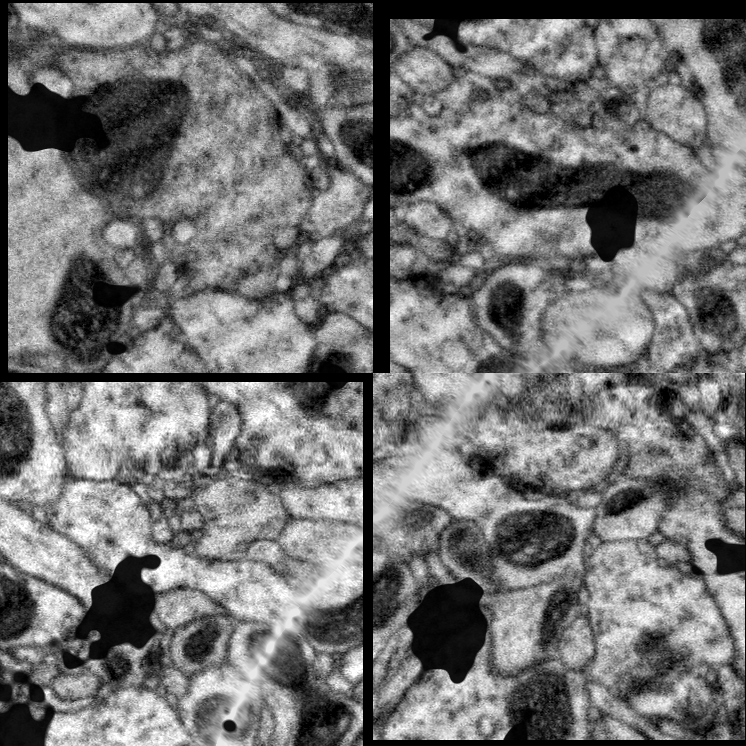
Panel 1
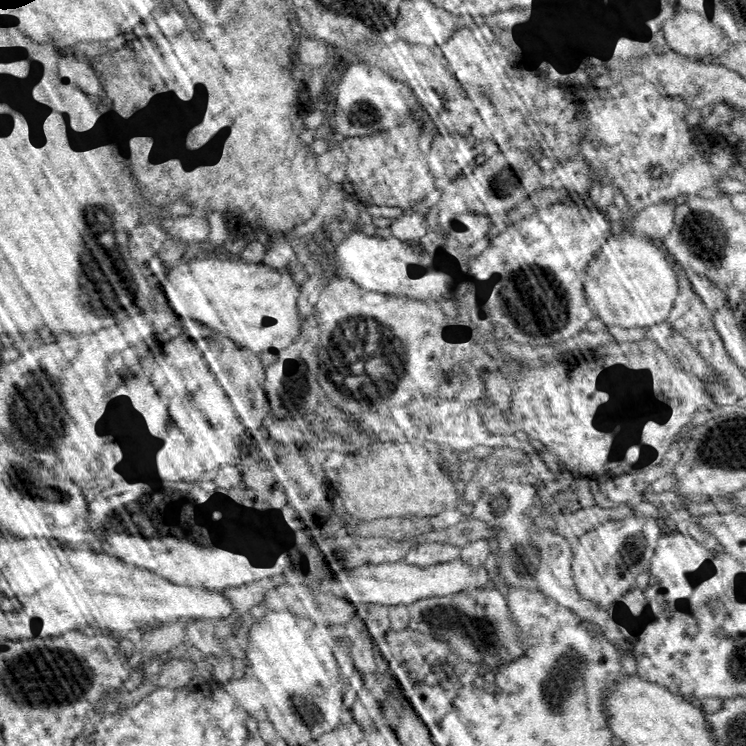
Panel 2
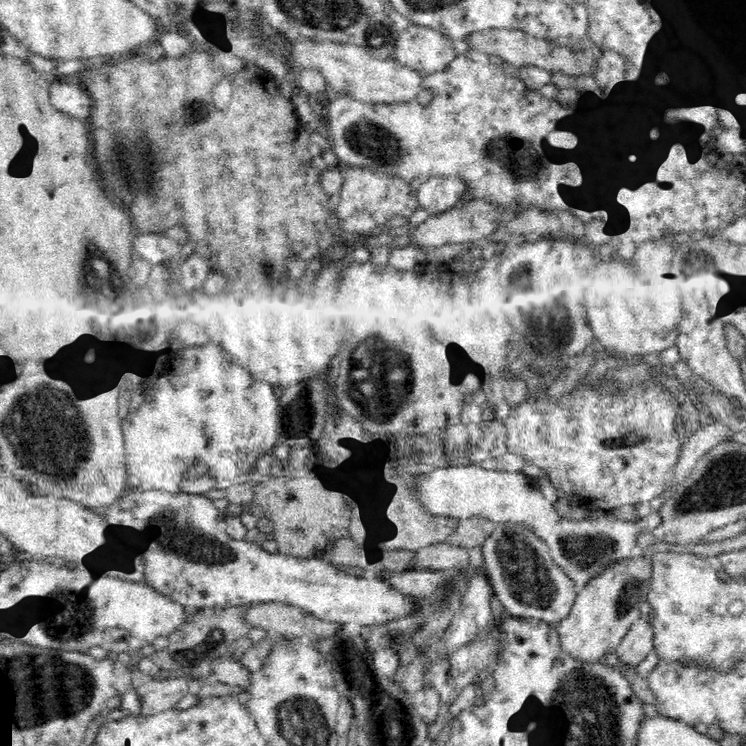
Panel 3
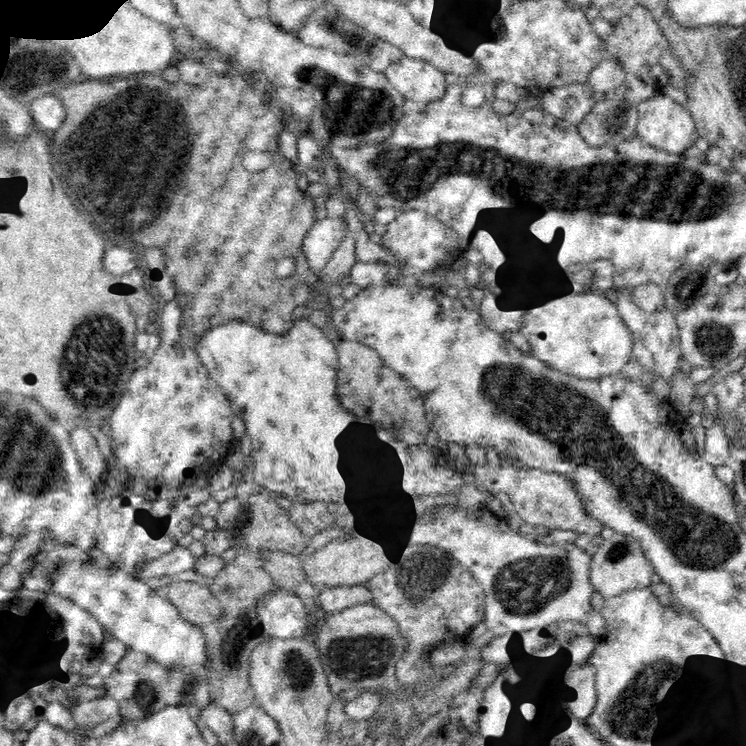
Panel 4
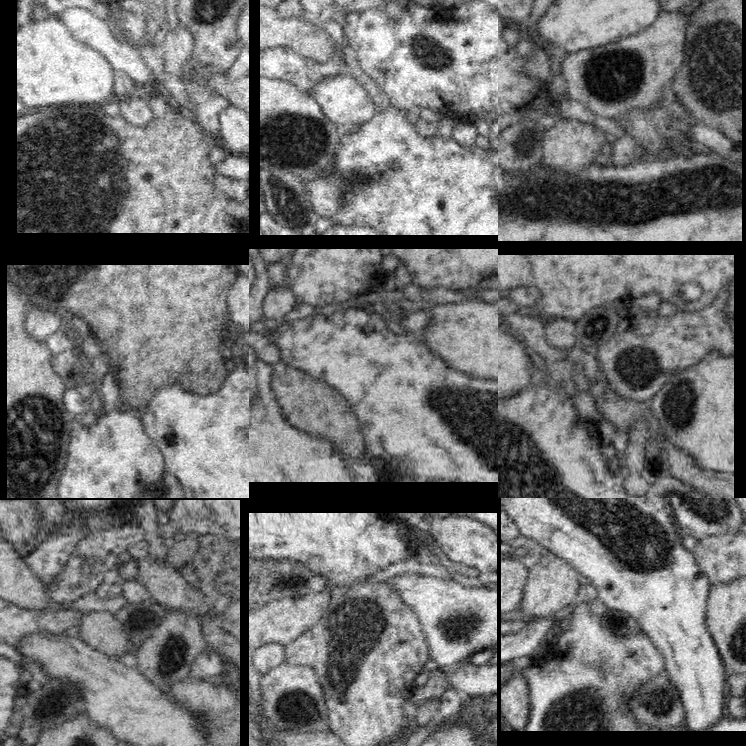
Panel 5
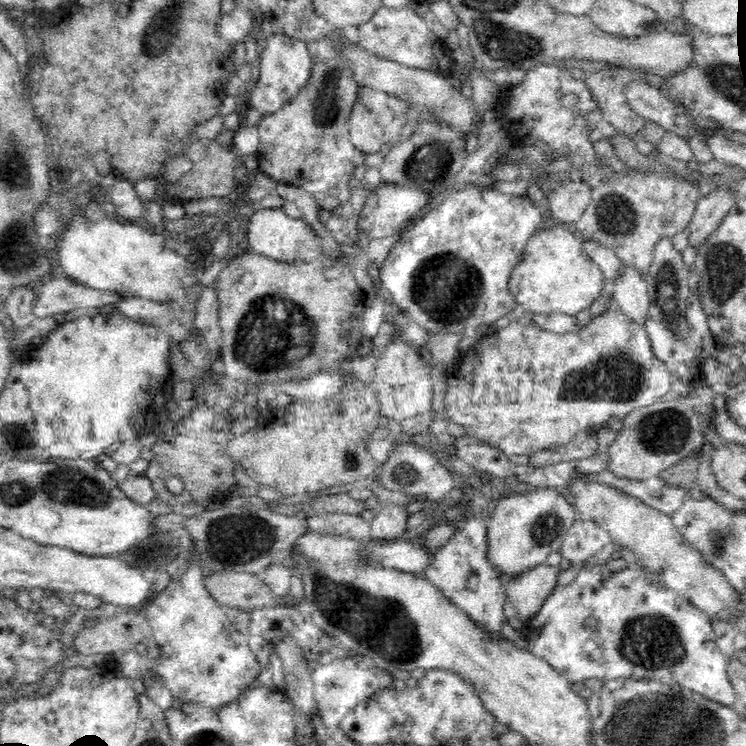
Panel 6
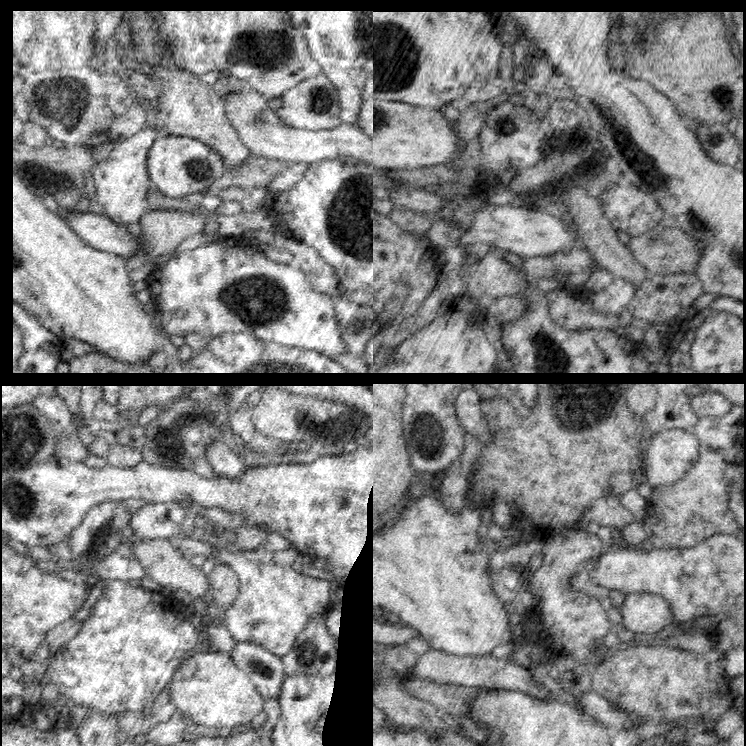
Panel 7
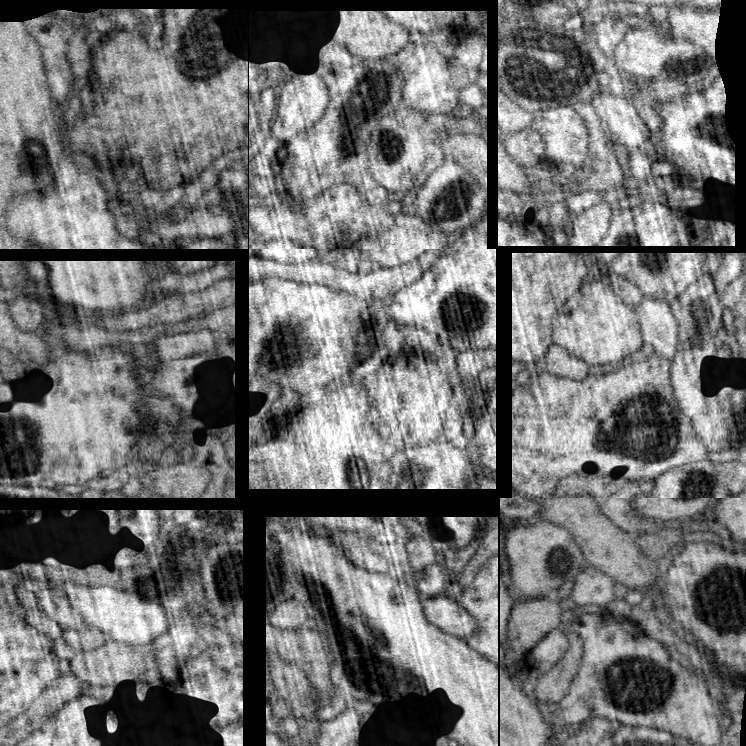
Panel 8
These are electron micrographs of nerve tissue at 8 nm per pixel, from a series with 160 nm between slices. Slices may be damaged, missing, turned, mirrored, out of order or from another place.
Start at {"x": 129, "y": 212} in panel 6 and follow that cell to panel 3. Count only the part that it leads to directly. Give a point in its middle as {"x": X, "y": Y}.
{"x": 157, "y": 247}

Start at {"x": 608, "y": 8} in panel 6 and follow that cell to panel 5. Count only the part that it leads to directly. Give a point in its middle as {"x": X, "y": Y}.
{"x": 570, "y": 145}

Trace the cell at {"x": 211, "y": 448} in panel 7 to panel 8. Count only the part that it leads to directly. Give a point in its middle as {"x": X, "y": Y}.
{"x": 623, "y": 127}

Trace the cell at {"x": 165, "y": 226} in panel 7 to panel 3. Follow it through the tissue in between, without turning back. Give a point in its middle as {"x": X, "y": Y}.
{"x": 638, "y": 644}

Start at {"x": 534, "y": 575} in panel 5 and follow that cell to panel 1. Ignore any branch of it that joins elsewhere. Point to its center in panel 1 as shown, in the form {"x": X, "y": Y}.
{"x": 633, "y": 508}

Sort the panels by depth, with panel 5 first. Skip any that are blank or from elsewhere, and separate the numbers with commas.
5, 4, 1, 3, 2, 6, 8, 7

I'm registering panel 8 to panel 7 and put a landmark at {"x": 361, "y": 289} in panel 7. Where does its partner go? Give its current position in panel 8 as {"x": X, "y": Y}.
{"x": 727, "y": 670}

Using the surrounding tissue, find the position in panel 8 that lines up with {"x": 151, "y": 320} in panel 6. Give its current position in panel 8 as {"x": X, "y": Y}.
{"x": 154, "y": 351}

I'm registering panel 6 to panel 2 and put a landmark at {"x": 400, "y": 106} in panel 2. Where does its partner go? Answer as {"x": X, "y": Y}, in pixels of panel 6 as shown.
{"x": 320, "y": 88}

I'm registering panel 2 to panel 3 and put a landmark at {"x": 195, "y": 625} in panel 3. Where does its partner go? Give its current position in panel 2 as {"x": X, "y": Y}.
{"x": 188, "y": 610}

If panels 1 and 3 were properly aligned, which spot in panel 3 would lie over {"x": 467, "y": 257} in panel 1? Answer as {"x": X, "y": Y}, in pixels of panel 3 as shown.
{"x": 475, "y": 241}

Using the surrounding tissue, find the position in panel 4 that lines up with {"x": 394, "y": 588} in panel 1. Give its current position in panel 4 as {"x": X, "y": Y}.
{"x": 404, "y": 631}

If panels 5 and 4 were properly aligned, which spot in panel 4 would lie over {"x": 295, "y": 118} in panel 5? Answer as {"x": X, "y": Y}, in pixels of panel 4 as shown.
{"x": 367, "y": 100}

